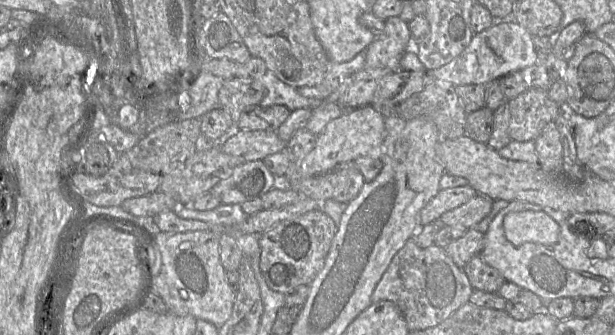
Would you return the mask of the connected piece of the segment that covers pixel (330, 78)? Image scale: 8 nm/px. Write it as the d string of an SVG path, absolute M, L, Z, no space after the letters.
M365 50L353 59L342 63L331 63L321 83L297 88L300 95L307 98L327 99L339 88L342 81L365 67Z

